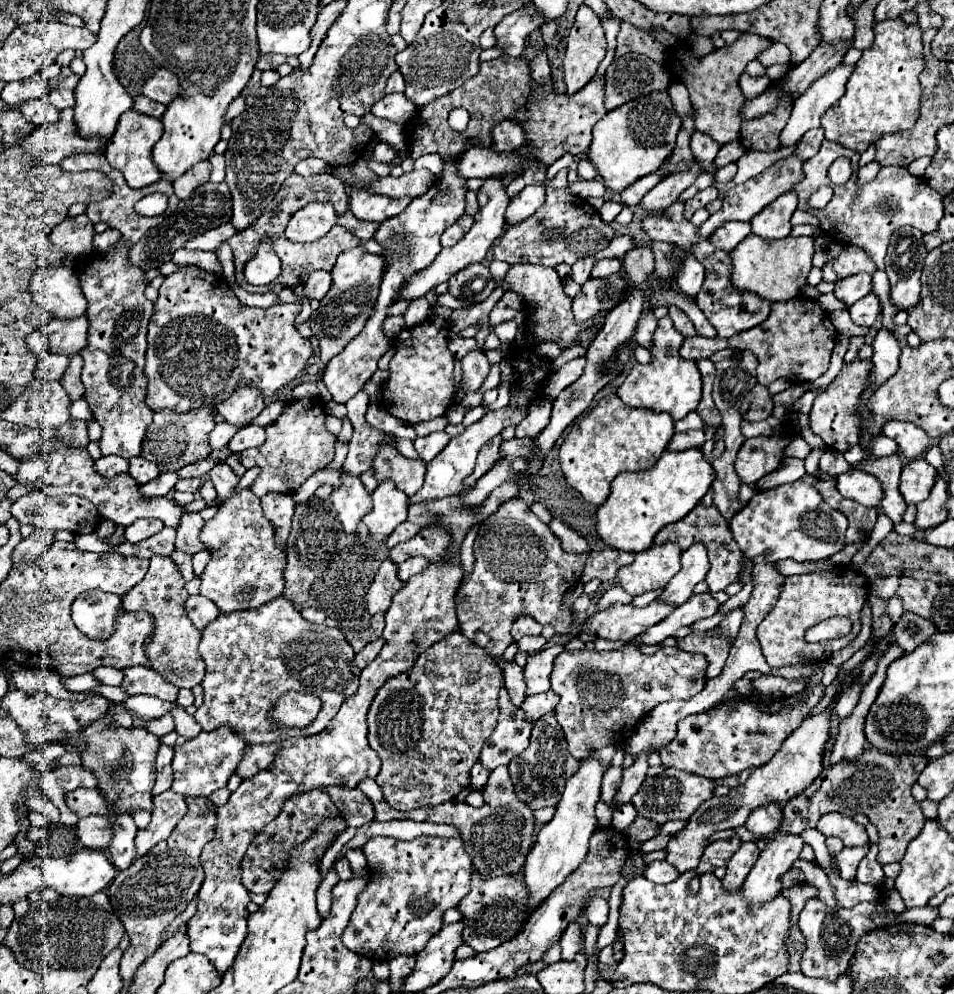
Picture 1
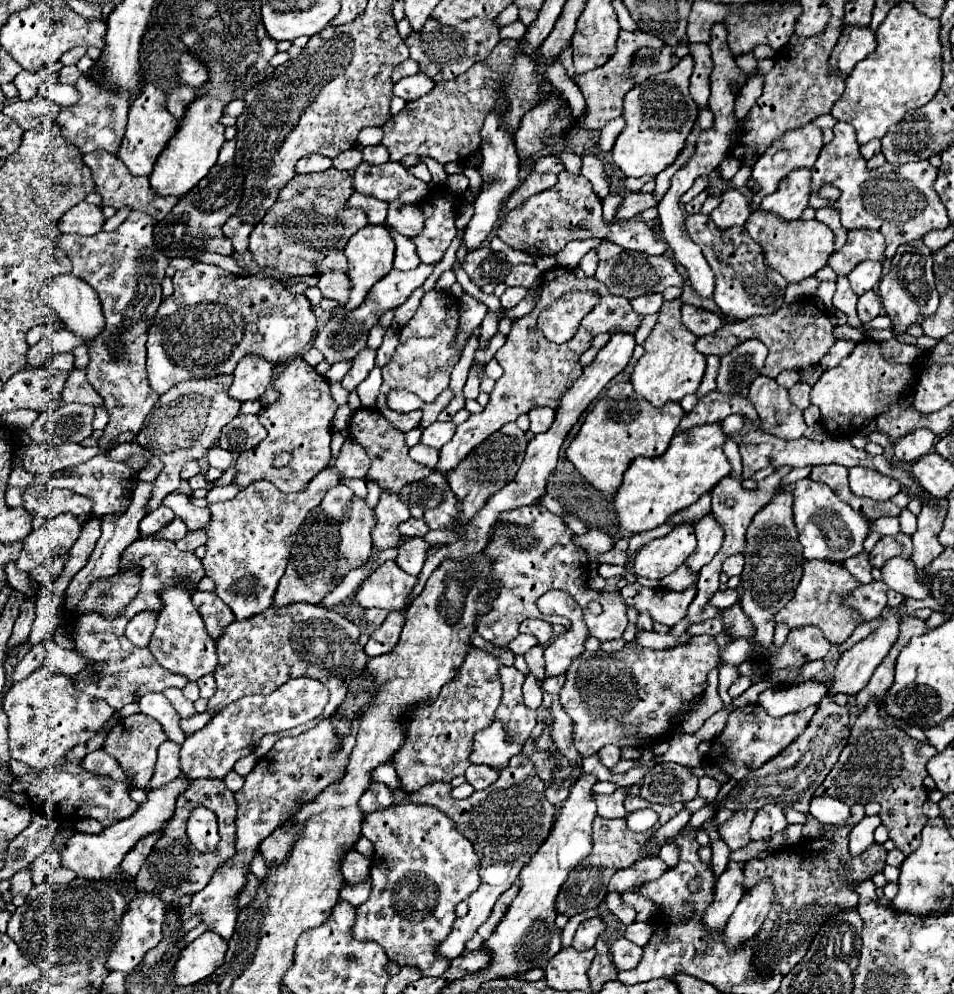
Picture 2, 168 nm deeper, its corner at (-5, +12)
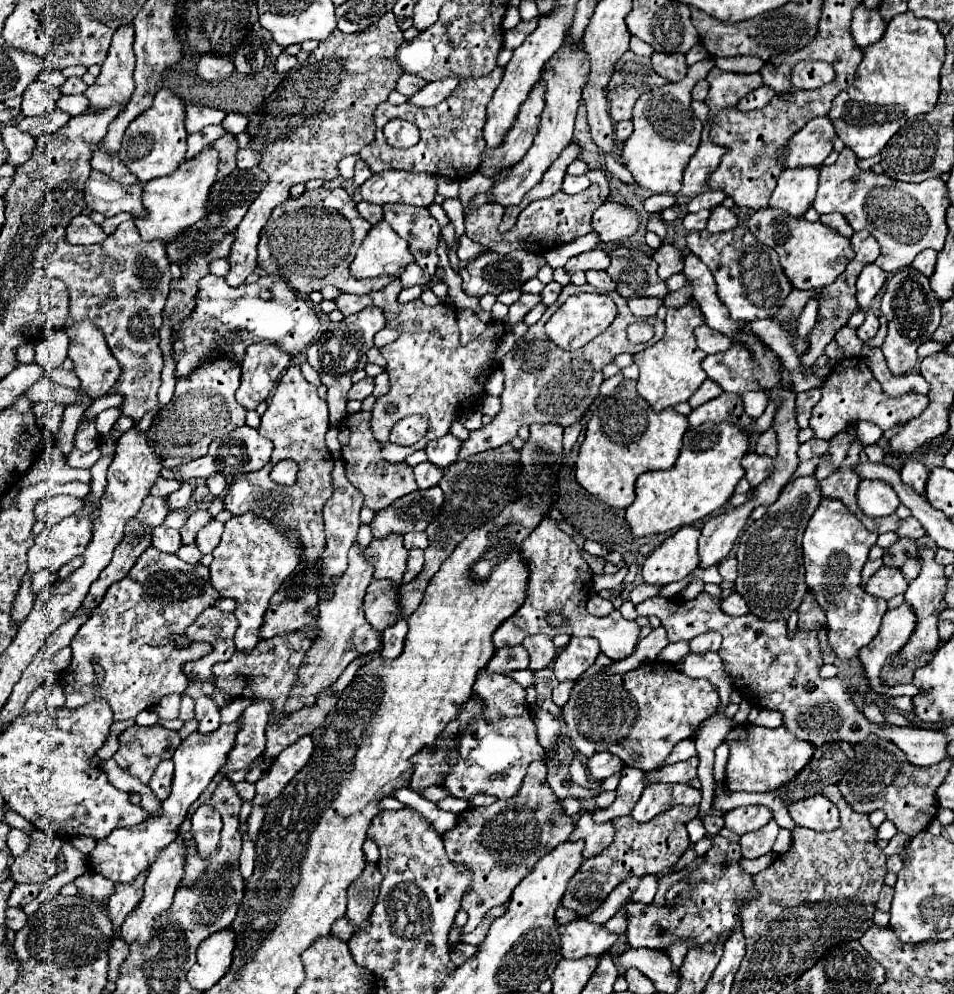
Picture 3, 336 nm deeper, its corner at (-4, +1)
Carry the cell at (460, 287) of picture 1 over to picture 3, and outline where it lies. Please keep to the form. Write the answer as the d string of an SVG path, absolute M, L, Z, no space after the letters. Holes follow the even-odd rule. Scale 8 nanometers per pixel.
M517 249L517 251L511 251L507 255L483 253L483 255L467 261L467 265L459 271L461 277L463 277L463 291L467 295L473 295L473 297L483 297L485 293L499 295L503 291L521 289L527 279L531 279L531 277L537 275L537 271L541 269L543 263L545 263L543 255L537 255L537 253L525 251L525 249Z

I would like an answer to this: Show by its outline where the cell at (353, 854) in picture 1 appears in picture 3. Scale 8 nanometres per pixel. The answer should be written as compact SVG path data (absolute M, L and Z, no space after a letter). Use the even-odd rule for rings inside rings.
M343 917L343 919L339 919L339 921L331 927L331 935L333 935L333 937L337 937L337 939L341 939L343 943L347 943L347 941L351 939L351 935L353 935L353 929L349 927L347 919Z

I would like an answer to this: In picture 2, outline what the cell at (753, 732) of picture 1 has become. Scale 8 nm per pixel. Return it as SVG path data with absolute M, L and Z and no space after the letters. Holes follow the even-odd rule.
M748 704L742 708L736 708L730 712L728 722L724 730L712 738L710 752L706 754L706 762L720 768L726 776L742 780L748 772L760 768L766 760L774 758L790 740L796 740L800 732L806 728L806 722L810 722L810 716L816 712L816 706L808 706L806 710L800 710L796 714L786 714L780 718L768 716L768 712L760 704Z

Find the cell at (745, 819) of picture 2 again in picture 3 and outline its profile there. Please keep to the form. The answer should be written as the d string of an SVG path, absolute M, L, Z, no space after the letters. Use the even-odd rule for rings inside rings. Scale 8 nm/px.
M763 805L751 807L737 807L725 815L725 827L743 835L747 831L757 831L759 827L767 825L773 819L773 811Z

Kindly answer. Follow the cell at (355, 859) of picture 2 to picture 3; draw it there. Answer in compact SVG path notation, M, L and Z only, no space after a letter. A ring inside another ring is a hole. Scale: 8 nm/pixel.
M367 863L365 871L349 885L347 919L355 927L355 931L363 931L369 927L369 915L379 895L379 883L381 883L381 873L377 869L377 863Z

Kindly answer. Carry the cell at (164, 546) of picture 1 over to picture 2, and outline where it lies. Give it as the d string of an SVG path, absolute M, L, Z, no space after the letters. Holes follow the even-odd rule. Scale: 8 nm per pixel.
M174 518L170 524L166 524L166 528L162 528L162 530L158 530L154 536L158 538L158 540L180 540L180 538L184 538L184 534L186 534L186 526L184 526L184 522L182 520L178 520L178 518Z

